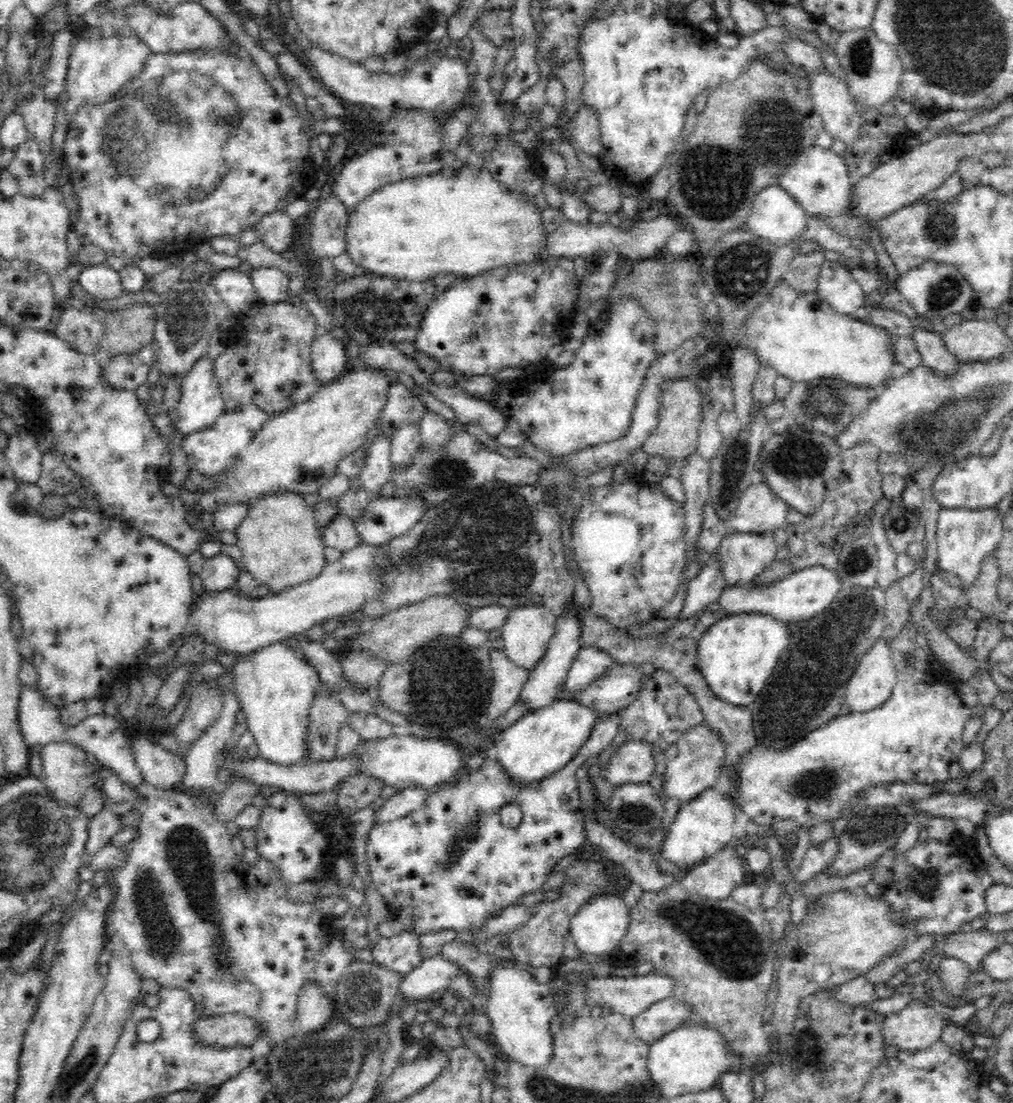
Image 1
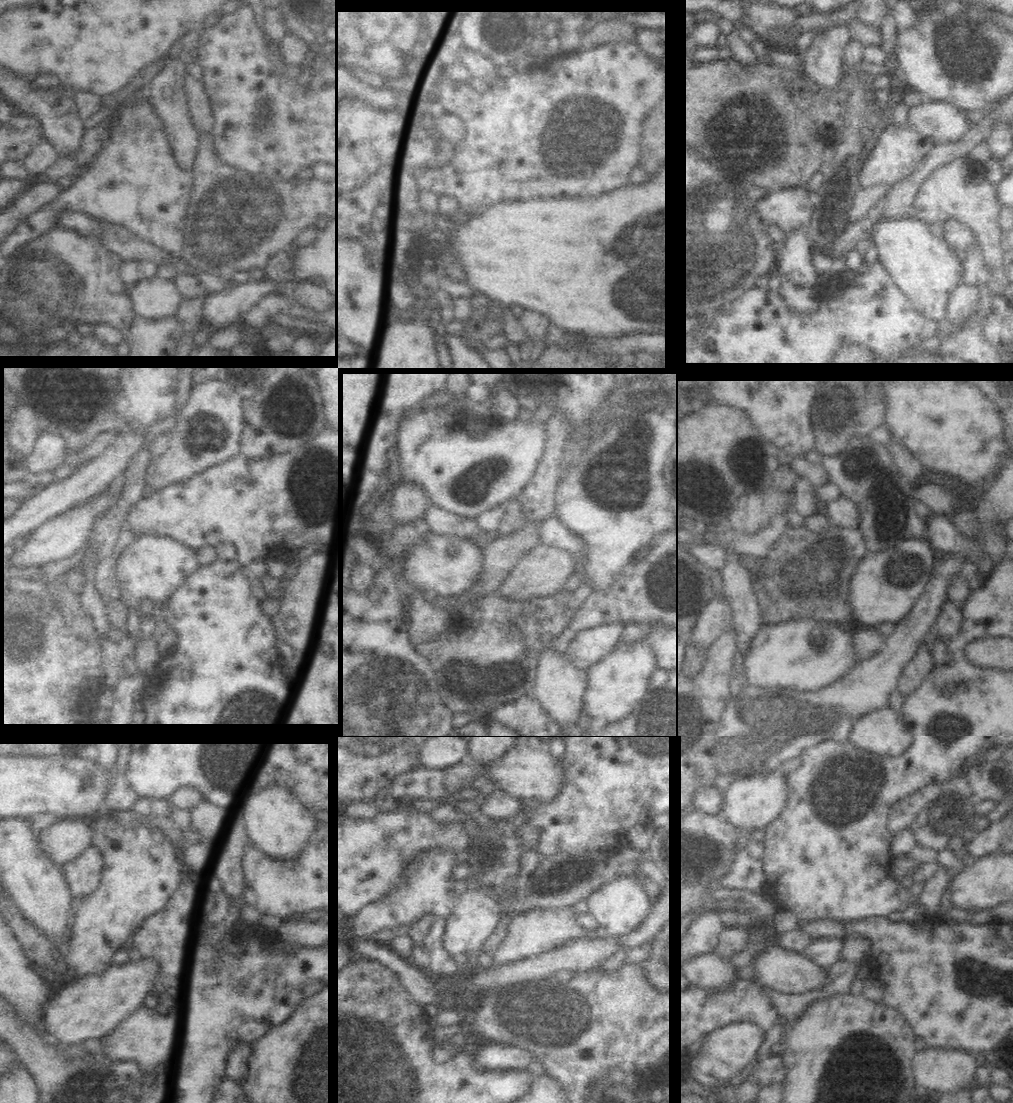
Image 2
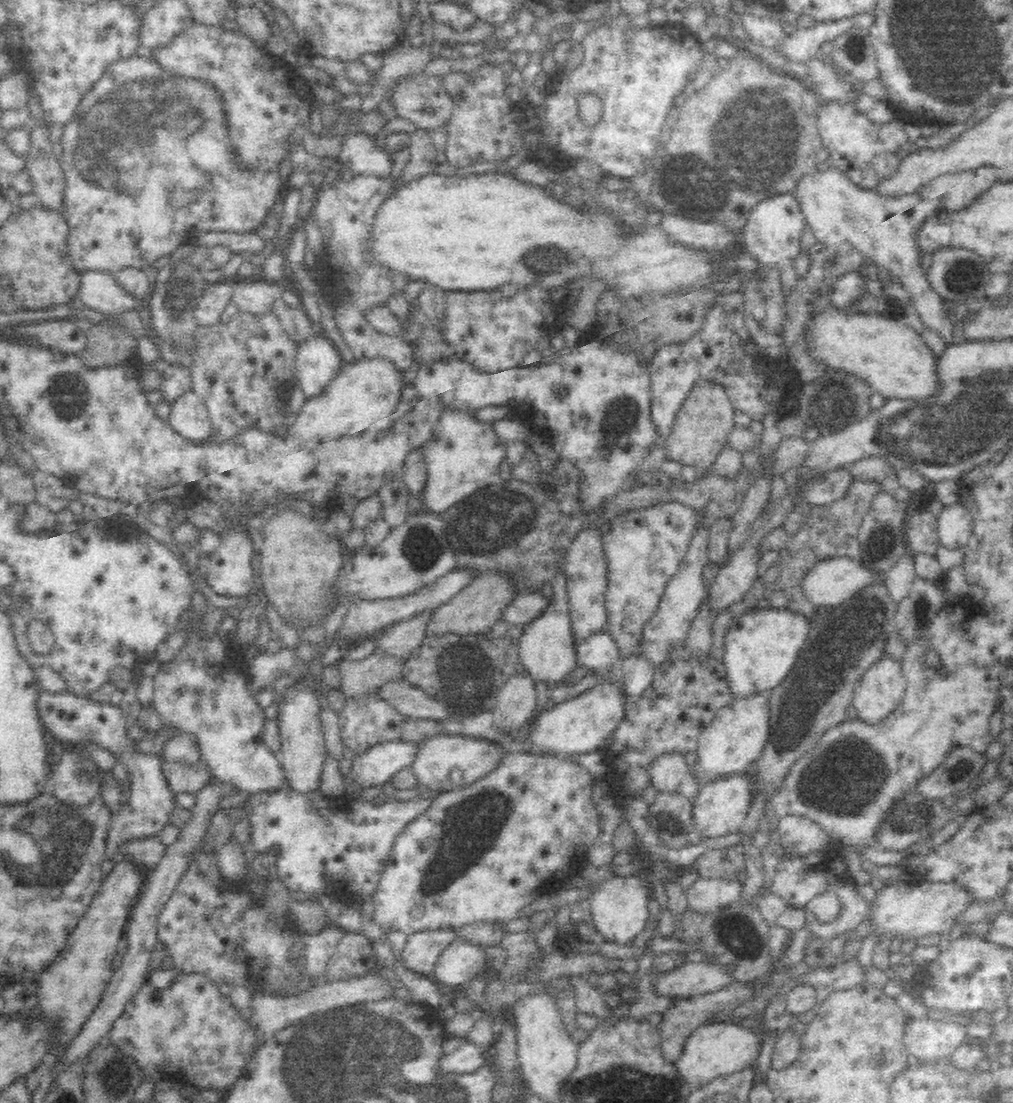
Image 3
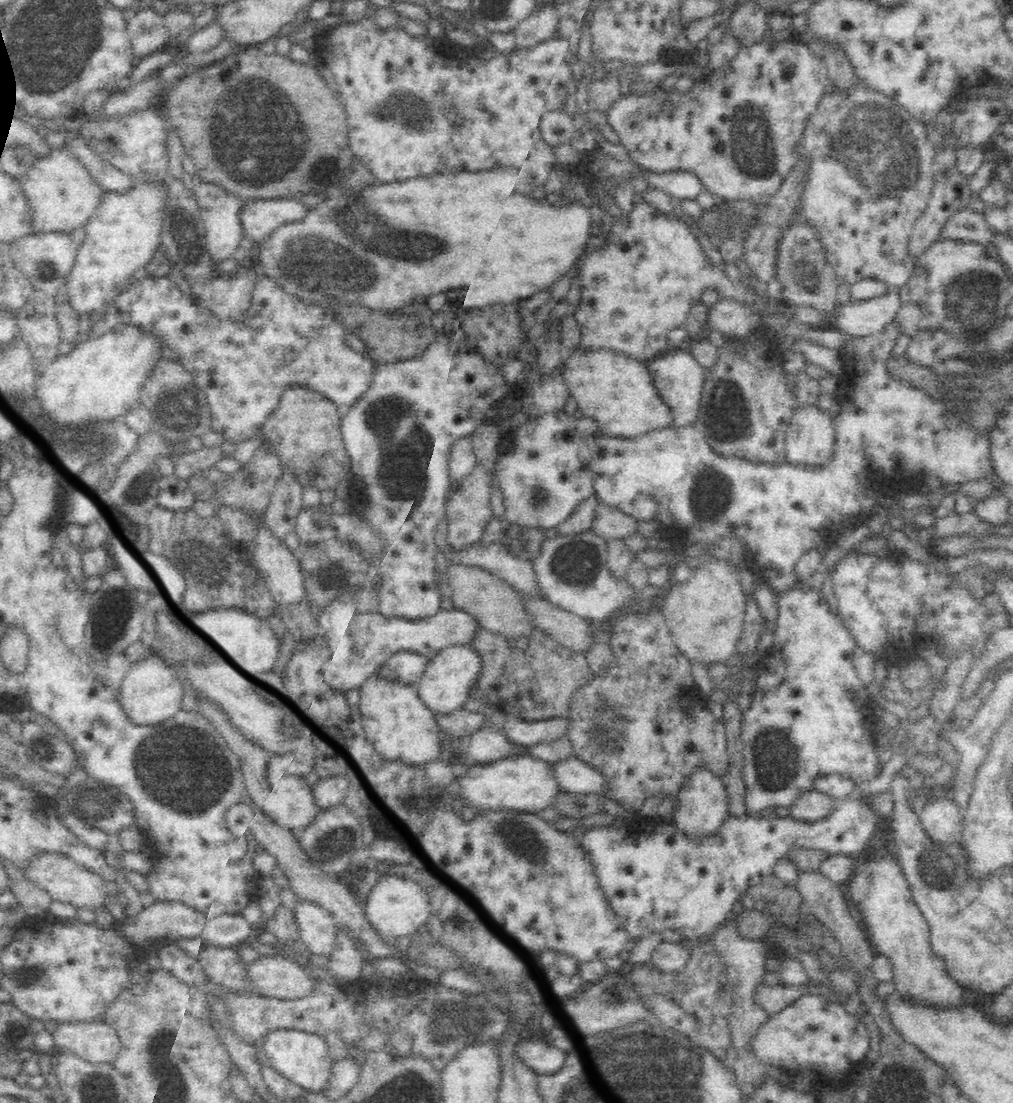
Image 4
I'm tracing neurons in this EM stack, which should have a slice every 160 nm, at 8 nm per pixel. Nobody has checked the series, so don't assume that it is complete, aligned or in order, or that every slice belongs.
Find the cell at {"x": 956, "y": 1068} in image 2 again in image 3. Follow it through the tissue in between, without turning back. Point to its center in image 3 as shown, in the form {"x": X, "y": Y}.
{"x": 927, "y": 1039}

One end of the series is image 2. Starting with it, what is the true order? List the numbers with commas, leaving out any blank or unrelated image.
2, 4, 3, 1

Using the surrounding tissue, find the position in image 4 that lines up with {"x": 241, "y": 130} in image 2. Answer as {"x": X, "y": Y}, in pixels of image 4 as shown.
{"x": 773, "y": 151}

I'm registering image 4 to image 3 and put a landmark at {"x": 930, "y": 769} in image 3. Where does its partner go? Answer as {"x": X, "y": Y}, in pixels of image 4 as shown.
{"x": 100, "y": 757}

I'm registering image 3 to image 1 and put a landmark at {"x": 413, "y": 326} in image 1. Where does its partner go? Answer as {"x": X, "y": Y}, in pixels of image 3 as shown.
{"x": 404, "y": 329}

